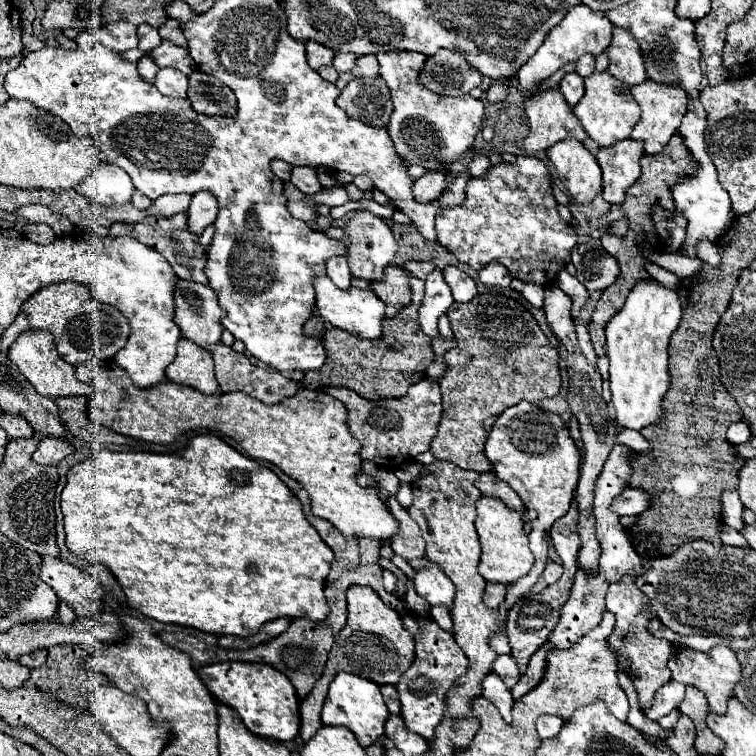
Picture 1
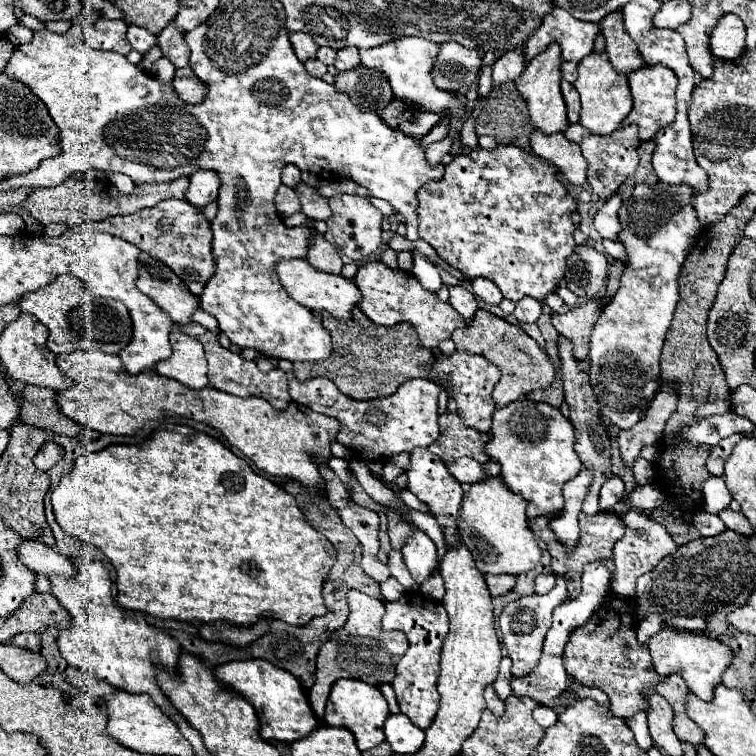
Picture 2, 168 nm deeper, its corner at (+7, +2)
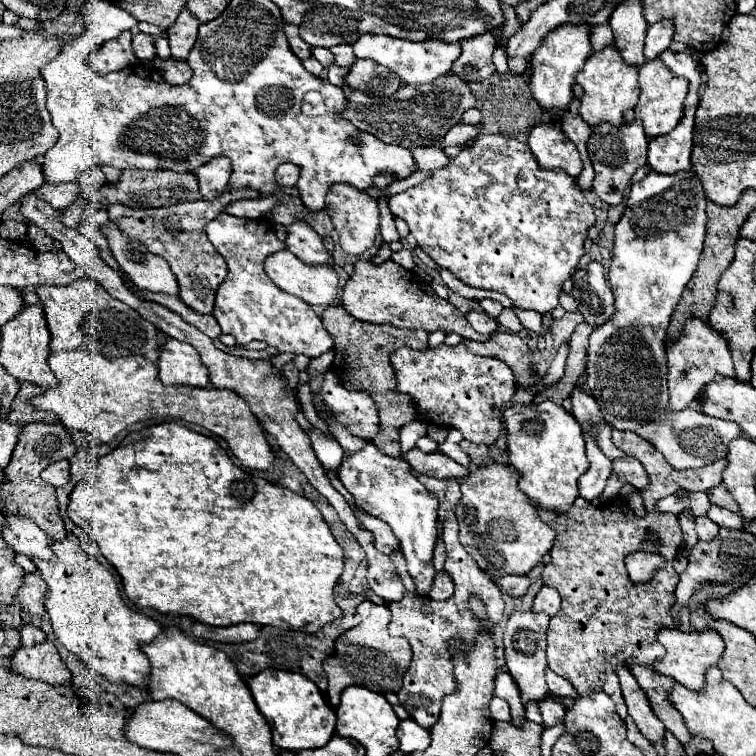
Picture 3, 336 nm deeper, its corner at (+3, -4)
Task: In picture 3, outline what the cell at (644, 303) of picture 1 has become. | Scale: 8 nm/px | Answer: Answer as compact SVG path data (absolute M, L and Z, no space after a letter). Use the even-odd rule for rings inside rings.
M650 170L640 182L634 182L626 200L626 212L616 224L608 272L608 282L616 296L616 314L590 334L588 344L586 386L592 390L590 394L596 398L604 420L616 430L630 430L652 442L674 470L700 468L720 460L726 456L730 440L742 436L736 422L710 418L694 408L674 412L668 406L666 330L680 294L698 266L704 232L706 194L692 170L678 170L672 176ZM634 346L644 348L652 356L652 370L644 368L648 362L642 356L632 358L636 366L630 364L626 352ZM672 426L682 446L672 442L676 440L672 438Z

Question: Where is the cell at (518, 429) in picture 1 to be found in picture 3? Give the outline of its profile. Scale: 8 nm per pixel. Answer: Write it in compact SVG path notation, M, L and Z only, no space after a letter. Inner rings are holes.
M542 402L542 404L516 404L506 408L506 436L508 436L508 454L510 454L510 466L514 466L520 476L520 490L542 508L556 508L560 512L566 512L574 500L578 498L578 478L588 470L588 460L584 454L584 436L582 428L576 422L576 418L564 410L562 406L554 402Z

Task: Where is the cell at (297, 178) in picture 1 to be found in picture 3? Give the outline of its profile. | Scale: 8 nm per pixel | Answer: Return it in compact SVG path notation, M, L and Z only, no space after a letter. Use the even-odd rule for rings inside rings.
M282 164L280 168L276 168L276 182L280 186L292 188L298 182L298 174L300 174L298 166L294 166L294 164Z

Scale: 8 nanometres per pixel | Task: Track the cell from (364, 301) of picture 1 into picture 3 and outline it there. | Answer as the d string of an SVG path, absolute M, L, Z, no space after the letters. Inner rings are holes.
M278 250L274 254L270 254L264 260L264 270L268 274L268 278L284 292L302 298L306 304L310 306L320 306L320 308L328 308L332 306L334 298L338 296L338 274L334 272L332 266L312 266L306 262L300 262L290 250Z

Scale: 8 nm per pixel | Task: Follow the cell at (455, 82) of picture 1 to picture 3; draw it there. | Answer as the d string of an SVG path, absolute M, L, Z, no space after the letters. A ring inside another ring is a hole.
M492 32L478 34L476 38L466 38L462 42L462 54L460 58L452 64L452 72L456 72L462 80L474 84L490 74L494 74L494 64L492 64L492 54L496 50L496 36Z

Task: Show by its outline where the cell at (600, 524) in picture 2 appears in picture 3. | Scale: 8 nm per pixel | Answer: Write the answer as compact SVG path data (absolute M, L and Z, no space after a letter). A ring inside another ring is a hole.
M612 430L612 442L624 454L640 460L648 472L650 482L640 490L646 514L636 516L628 506L628 500L616 496L600 506L576 498L572 508L564 514L538 508L538 516L558 534L550 550L552 560L542 570L544 584L558 590L562 596L562 610L550 618L546 634L548 666L566 678L580 696L590 696L594 689L602 688L616 702L620 718L624 718L626 706L614 668L626 664L630 658L652 666L664 656L664 646L656 640L658 630L680 628L680 622L670 616L670 608L674 606L674 590L678 584L678 572L672 568L672 562L682 546L682 530L680 524L674 524L674 514L656 510L656 502L682 488L707 492L718 486L722 482L726 460L712 462L704 468L676 472L664 456L638 434ZM636 550L648 550L666 560L664 568L656 570L650 582L634 584L628 578L624 558Z

